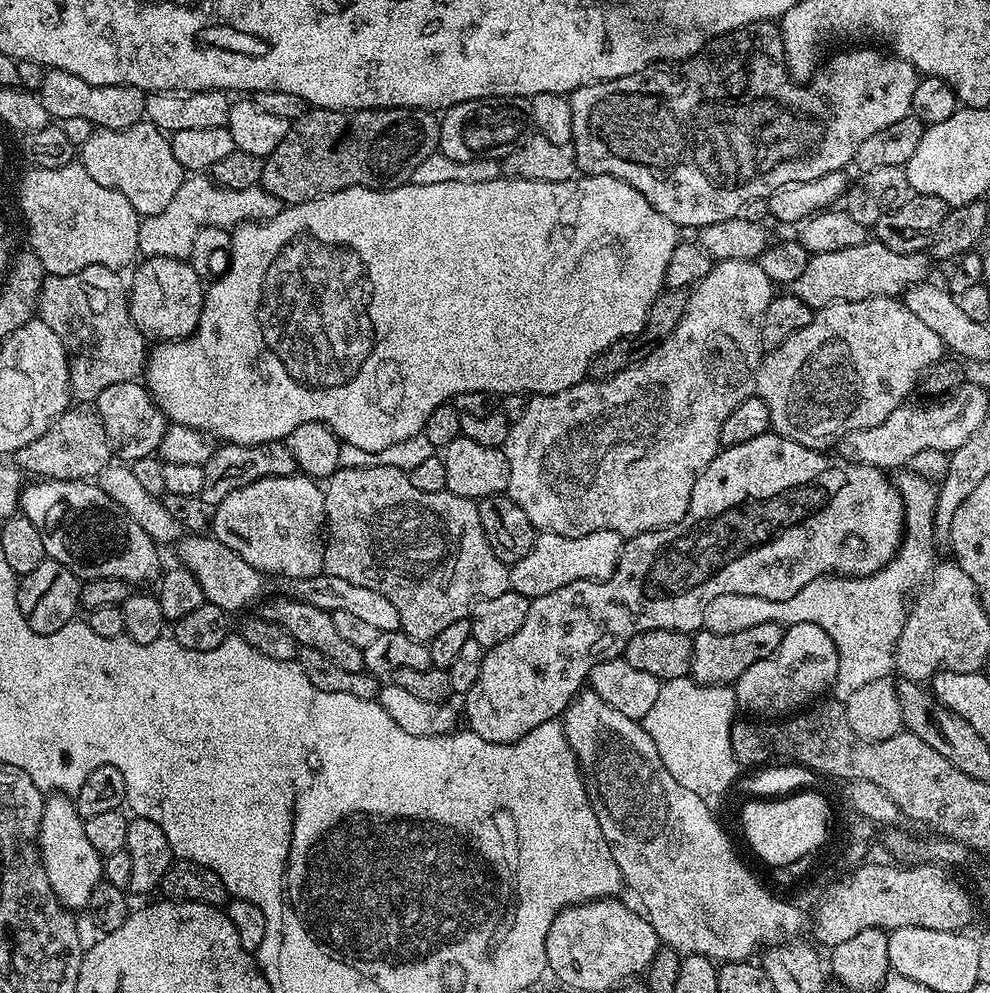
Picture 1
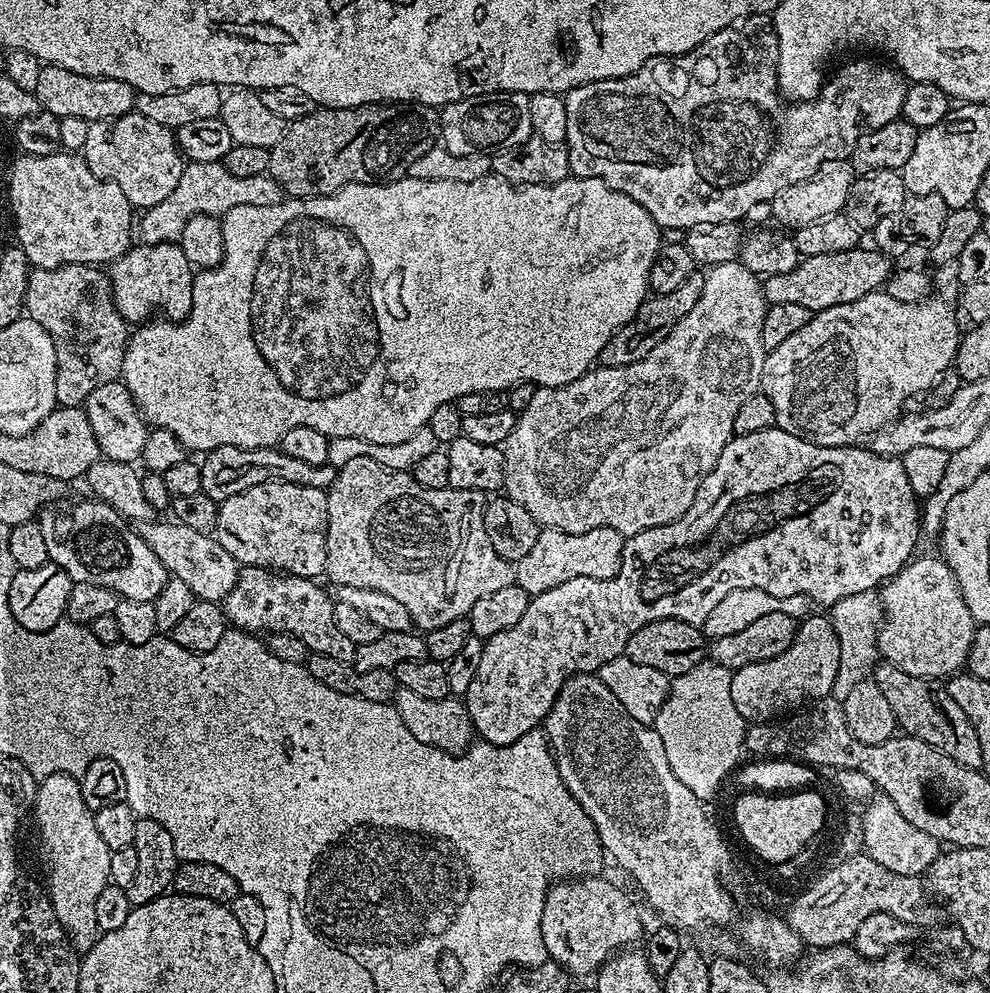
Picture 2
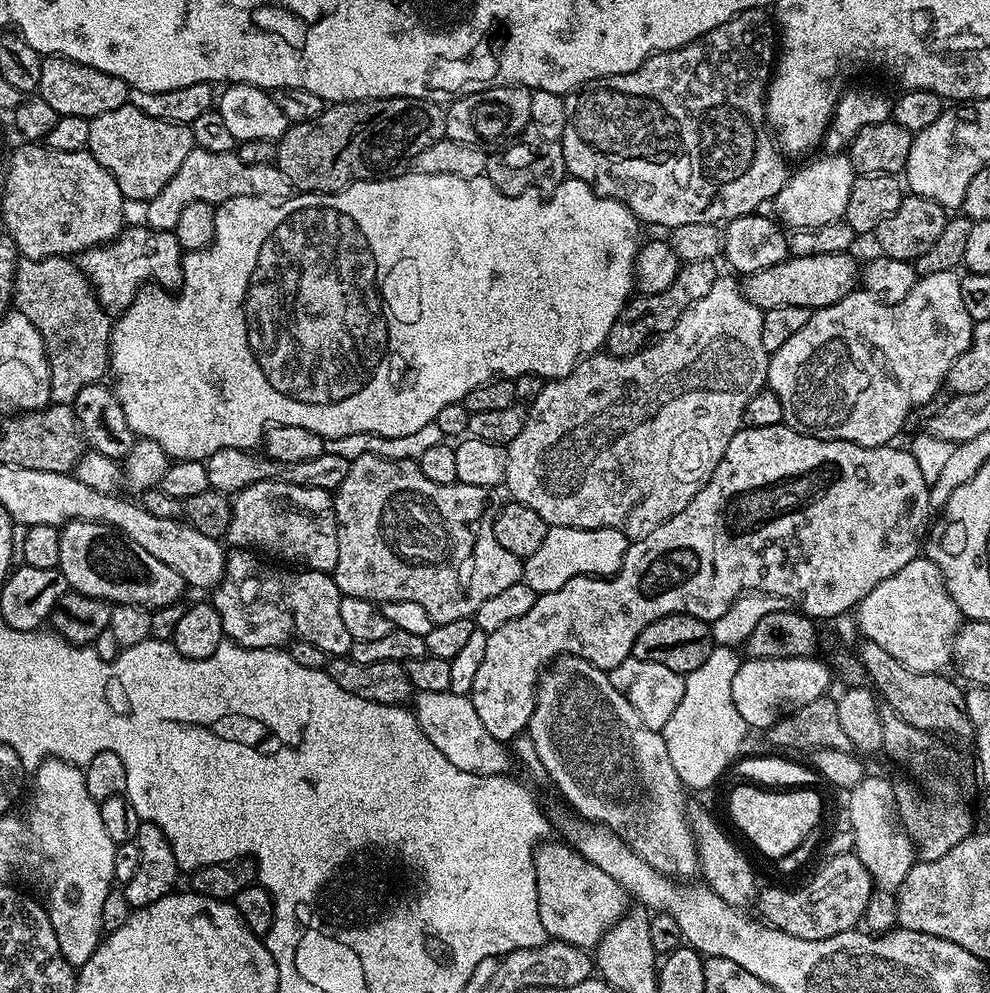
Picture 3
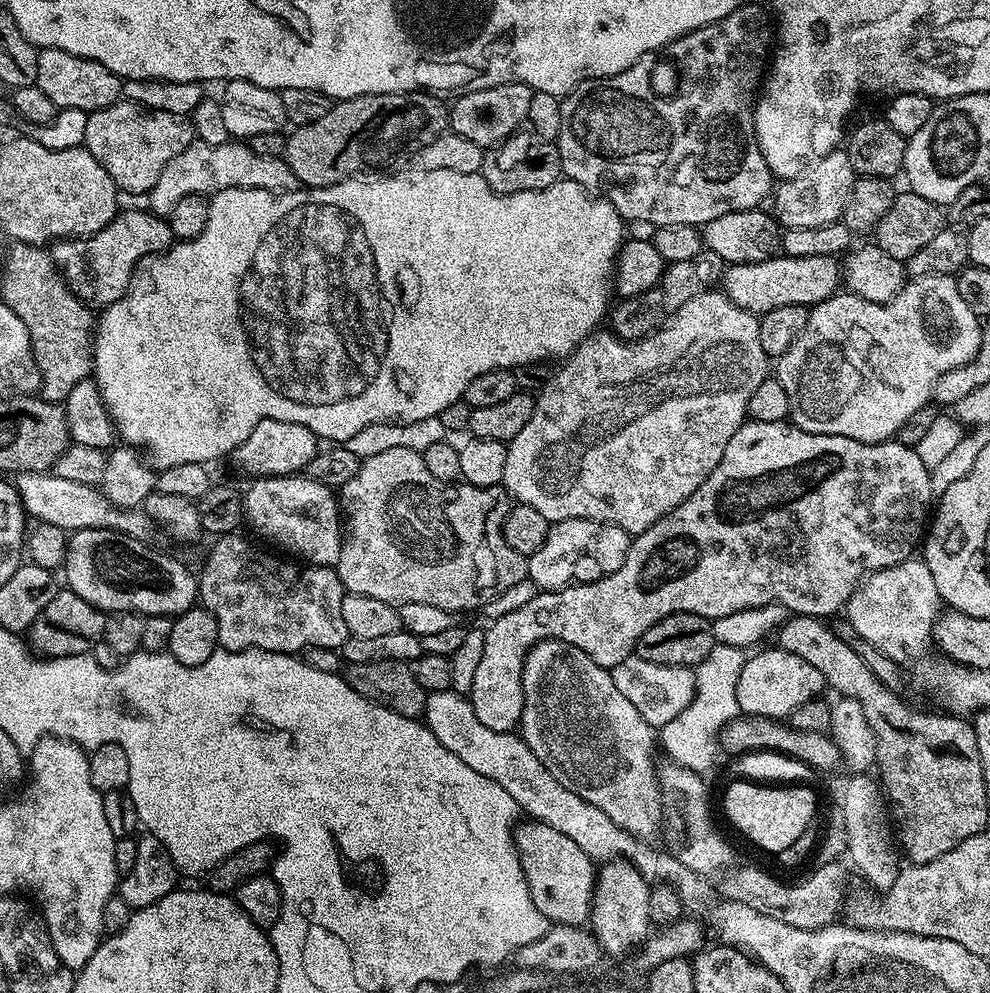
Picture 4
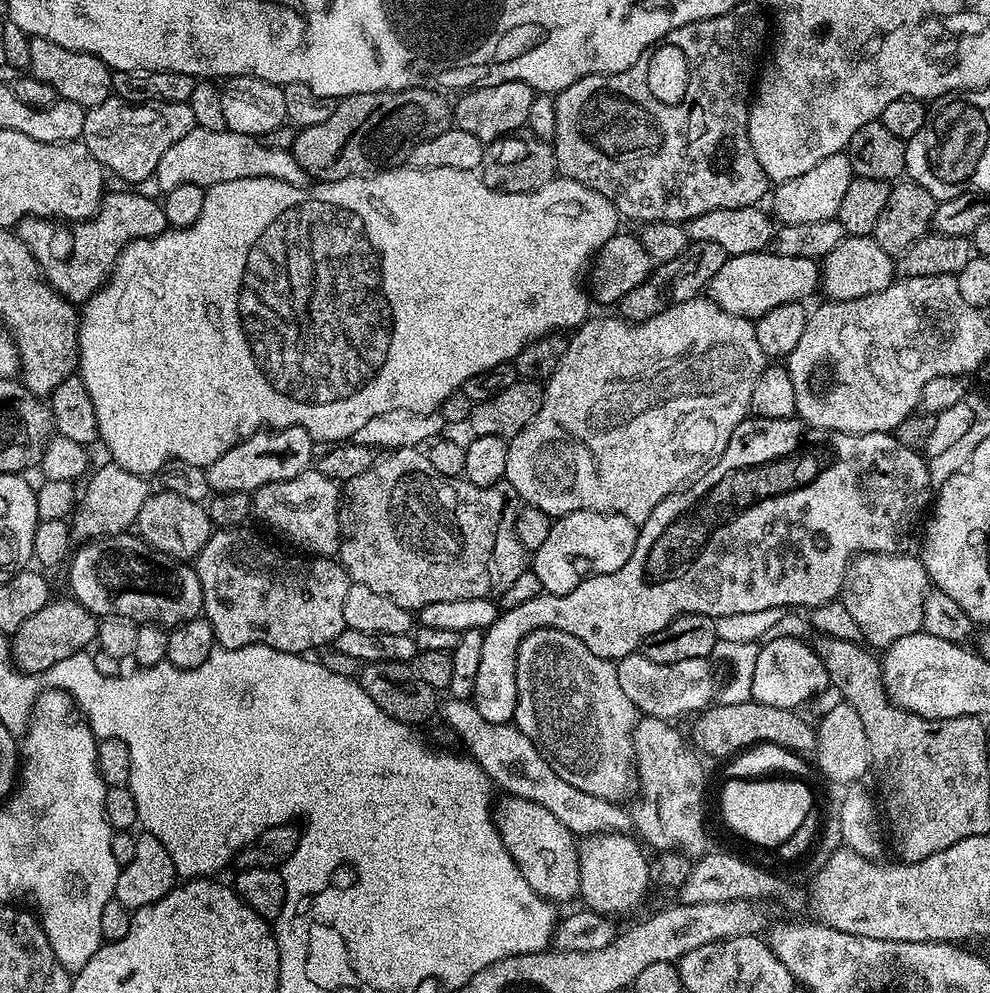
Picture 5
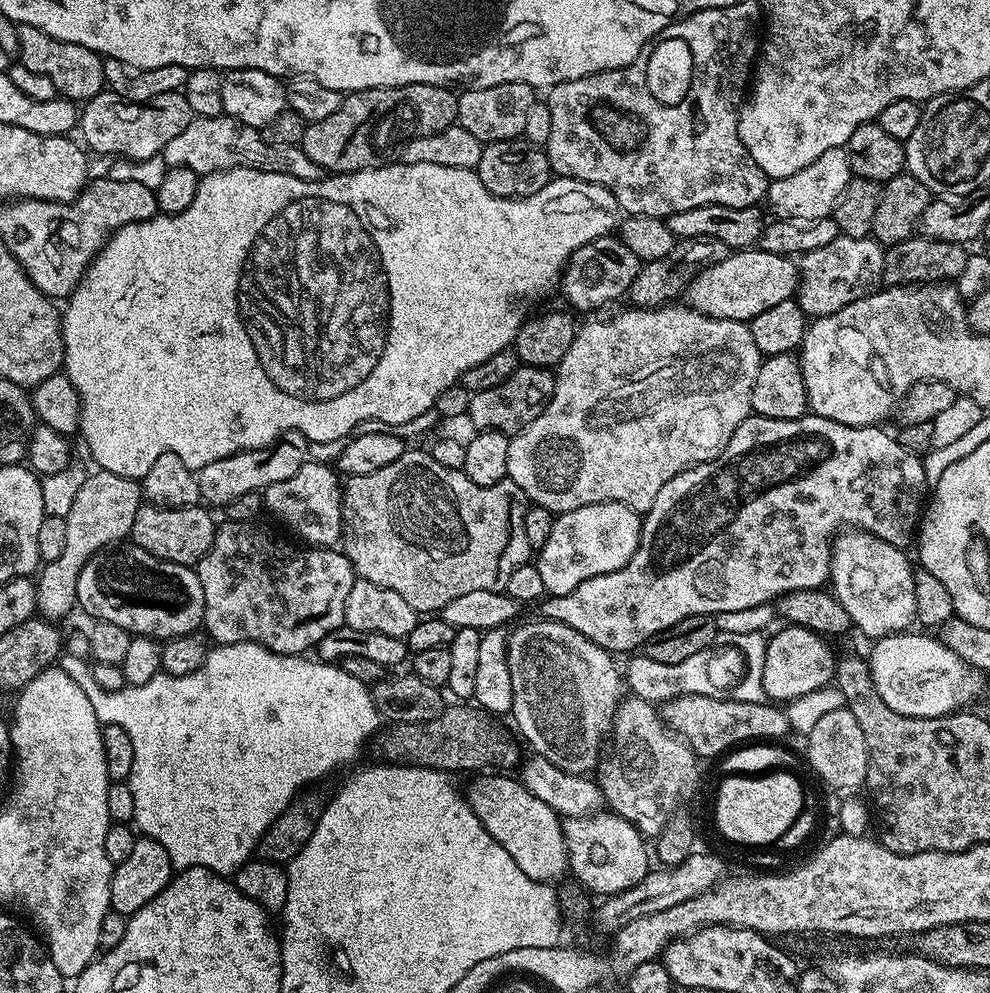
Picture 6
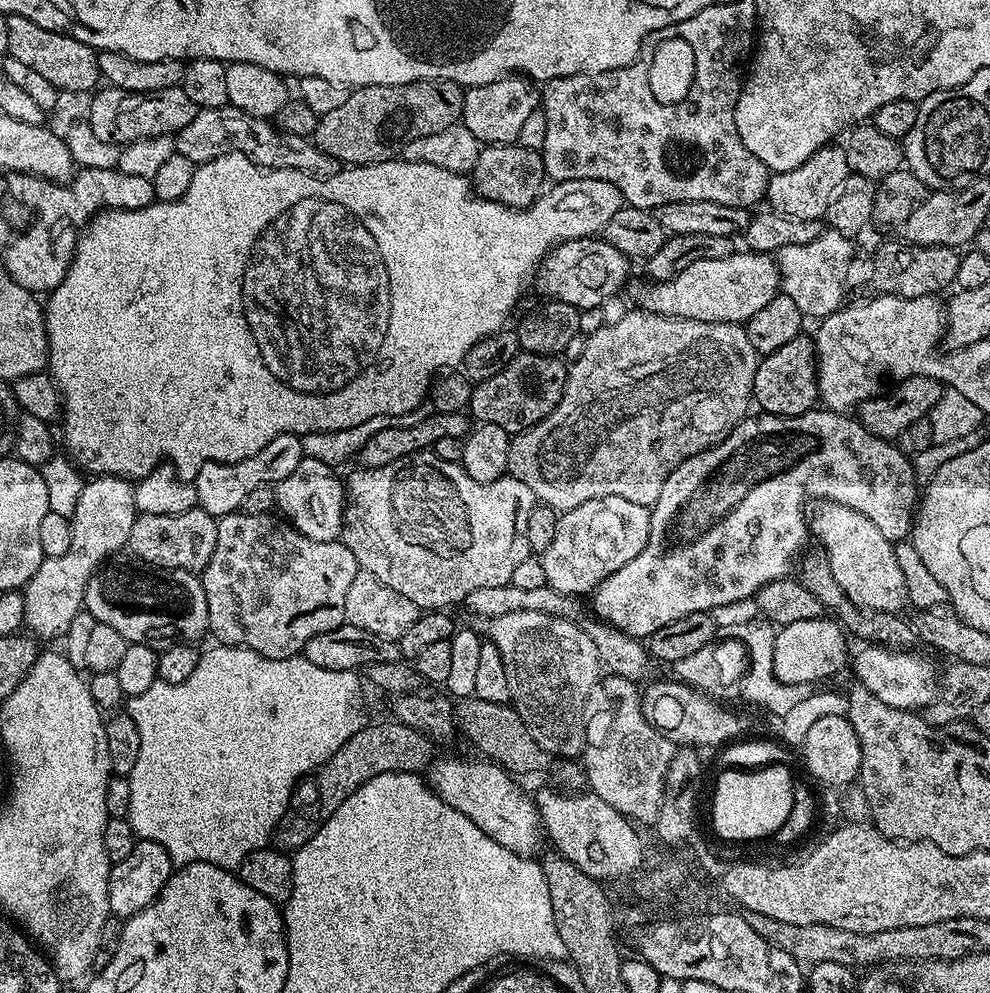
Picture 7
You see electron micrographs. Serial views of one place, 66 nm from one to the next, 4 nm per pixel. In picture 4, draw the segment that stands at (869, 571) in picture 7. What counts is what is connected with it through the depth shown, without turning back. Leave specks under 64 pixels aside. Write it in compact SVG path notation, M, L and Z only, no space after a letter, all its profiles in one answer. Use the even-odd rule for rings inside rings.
M923 559L903 560L889 568L865 575L856 593L848 599L846 619L882 654L904 662L907 656L920 656L933 643L932 627L942 611L942 601L934 577Z

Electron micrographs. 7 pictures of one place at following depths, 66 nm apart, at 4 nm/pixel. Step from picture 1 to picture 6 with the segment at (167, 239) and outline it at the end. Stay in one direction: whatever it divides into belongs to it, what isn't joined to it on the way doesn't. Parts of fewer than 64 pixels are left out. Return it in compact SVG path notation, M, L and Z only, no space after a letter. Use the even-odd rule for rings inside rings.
M225 115L193 118L190 126L186 126L186 130L182 130L182 134L177 134L171 142L166 142L162 155L169 169L194 172L201 178L212 172L227 172L230 166L243 166L257 168L263 172L290 174L294 178L302 178L303 180L323 180L326 175L324 169L318 166L318 162L310 162L310 158L306 158L304 149L299 144L271 144L269 140L264 139L261 129L251 128L238 122L232 116Z

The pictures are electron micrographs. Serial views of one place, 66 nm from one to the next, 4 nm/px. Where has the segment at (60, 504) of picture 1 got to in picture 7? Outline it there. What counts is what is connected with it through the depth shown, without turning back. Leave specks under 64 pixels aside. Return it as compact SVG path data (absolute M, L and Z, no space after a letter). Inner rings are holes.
M112 558L100 565L95 572L92 573L90 582L86 586L86 594L84 595L84 608L96 619L98 624L106 626L114 626L114 630L118 630L118 634L122 634L122 638L126 638L129 644L143 644L148 636L156 636L160 632L160 628L173 628L177 632L179 639L184 642L199 641L200 635L208 632L208 611L206 610L206 594L204 587L200 584L200 577L197 573L188 572L185 568L154 568L145 566L143 562L135 558L127 558L128 560L120 560L121 558Z

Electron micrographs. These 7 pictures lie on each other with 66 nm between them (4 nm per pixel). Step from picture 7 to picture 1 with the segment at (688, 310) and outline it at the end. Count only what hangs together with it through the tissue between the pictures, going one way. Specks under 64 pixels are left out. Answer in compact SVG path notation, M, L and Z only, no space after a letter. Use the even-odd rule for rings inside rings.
M869 238L858 246L850 246L850 250L834 250L834 254L809 255L806 270L802 272L801 277L791 284L790 292L791 295L802 298L802 302L806 302L806 306L810 306L813 310L842 302L869 300L875 296L900 298L910 286L925 283L929 279L927 259L929 260L929 257L924 252L890 250L890 246L886 246L880 240Z

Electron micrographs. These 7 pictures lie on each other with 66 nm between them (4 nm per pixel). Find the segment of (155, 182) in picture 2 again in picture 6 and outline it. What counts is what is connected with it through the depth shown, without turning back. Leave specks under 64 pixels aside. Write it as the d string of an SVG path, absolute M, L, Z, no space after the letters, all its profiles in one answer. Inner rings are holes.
M105 90L79 109L78 133L79 139L93 153L101 152L107 158L144 160L161 155L166 142L182 134L193 118L190 102L186 102L183 91L158 94L158 98L149 100L147 104L131 104L118 94Z

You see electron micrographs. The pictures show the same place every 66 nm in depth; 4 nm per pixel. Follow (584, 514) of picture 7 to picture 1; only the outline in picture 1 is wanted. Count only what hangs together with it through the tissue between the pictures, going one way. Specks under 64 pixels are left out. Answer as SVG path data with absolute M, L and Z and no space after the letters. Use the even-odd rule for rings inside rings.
M594 530L594 534L586 534L578 538L566 538L562 534L553 532L540 532L537 535L534 546L526 558L522 558L518 563L510 568L510 588L511 591L522 594L529 598L535 598L542 594L550 594L570 582L579 580L609 580L616 573L616 567L620 561L620 554L624 550L625 537L619 536L614 530Z

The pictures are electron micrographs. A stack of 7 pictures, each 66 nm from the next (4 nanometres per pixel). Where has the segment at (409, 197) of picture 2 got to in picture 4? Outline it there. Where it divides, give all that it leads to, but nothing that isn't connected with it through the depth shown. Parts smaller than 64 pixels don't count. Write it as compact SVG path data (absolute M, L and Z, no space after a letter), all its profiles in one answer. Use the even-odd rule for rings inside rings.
M397 170L391 174L376 174L371 178L353 178L343 180L340 184L332 184L329 188L304 188L298 192L267 192L257 188L231 188L222 190L211 197L208 202L210 218L206 218L206 230L198 234L193 240L181 240L173 243L167 252L153 254L144 257L132 272L132 280L128 283L128 291L122 294L113 304L107 305L104 312L99 313L94 324L94 339L92 341L92 366L94 379L100 391L102 402L114 422L119 439L125 445L135 446L137 449L146 451L152 455L151 463L157 469L169 468L170 466L182 466L186 462L207 465L208 460L216 460L219 456L227 457L246 438L250 438L250 430L258 426L263 420L281 420L282 422L298 422L312 431L317 438L324 442L346 442L358 434L358 430L366 430L371 424L386 424L389 422L407 422L421 420L431 416L439 416L450 402L458 402L464 398L466 386L478 378L478 374L486 374L495 368L511 368L517 370L525 365L540 364L541 362L556 360L563 361L572 355L572 351L581 342L605 323L610 312L608 295L614 292L614 277L616 275L616 257L620 255L620 247L625 242L626 222L614 210L614 206L607 200L591 193L588 189L575 184L570 179L561 178L549 188L540 192L516 192L513 196L503 196L495 192L479 172L474 174L458 174L455 170Z

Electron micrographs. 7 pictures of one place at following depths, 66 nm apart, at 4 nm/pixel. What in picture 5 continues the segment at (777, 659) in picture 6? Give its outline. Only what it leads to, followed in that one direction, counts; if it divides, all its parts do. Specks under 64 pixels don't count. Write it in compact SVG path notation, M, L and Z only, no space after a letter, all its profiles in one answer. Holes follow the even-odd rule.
M773 635L759 645L758 662L754 662L754 682L751 699L762 706L782 706L793 710L807 702L811 696L829 687L826 666L818 658L815 647L792 636Z

